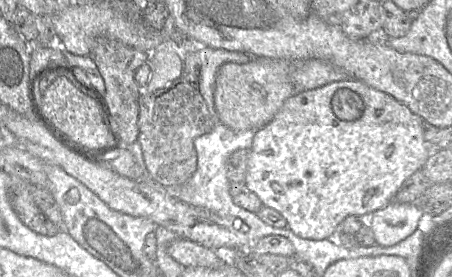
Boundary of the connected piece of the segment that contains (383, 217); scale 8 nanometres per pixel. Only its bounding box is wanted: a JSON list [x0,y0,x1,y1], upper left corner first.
[371,202,423,247]

